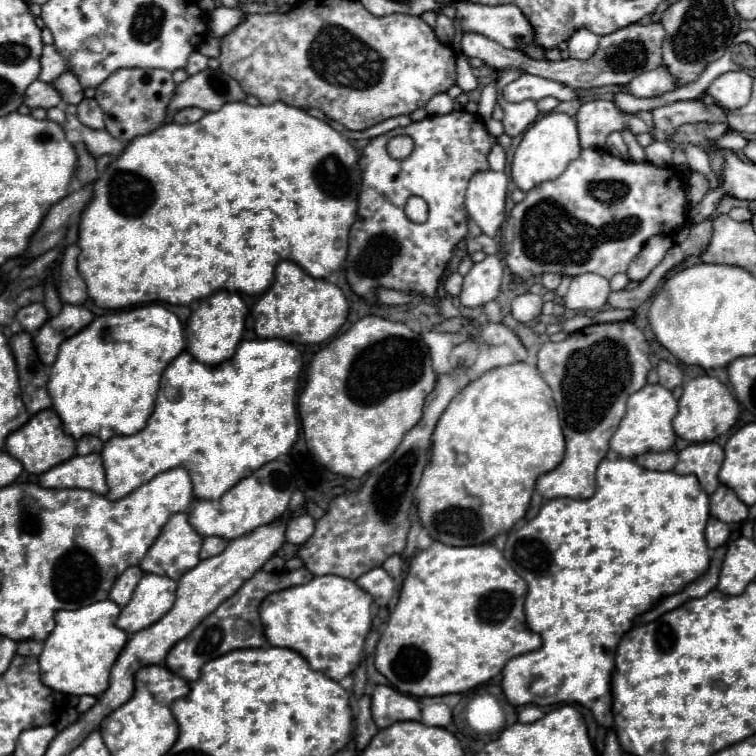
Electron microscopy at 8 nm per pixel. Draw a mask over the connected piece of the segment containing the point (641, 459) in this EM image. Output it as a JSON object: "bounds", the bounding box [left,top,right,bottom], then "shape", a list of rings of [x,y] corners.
{"bounds":[635,451,677,471],"shape":[[[661,451],[661,453],[643,453],[635,459],[641,467],[653,471],[673,471],[677,453],[675,451]]]}

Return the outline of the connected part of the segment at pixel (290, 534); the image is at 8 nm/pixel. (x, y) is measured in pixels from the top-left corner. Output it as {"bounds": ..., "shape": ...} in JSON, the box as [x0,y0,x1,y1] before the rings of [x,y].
{"bounds":[285,513,315,545],"shape":[[[301,513],[301,515],[291,517],[287,521],[287,525],[285,525],[285,539],[291,545],[301,545],[301,543],[305,543],[311,537],[313,529],[315,529],[313,517],[307,515],[307,513]]]}

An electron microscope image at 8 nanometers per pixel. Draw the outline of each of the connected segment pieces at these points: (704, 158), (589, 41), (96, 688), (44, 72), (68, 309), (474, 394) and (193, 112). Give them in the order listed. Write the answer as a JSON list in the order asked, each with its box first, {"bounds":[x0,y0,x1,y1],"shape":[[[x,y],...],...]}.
[{"bounds":[685,145,717,187],"shape":[[[687,145],[685,155],[687,155],[687,161],[689,161],[689,169],[697,171],[697,173],[703,173],[711,181],[711,187],[717,187],[717,177],[713,175],[713,171],[709,167],[707,151],[699,145]]]},{"bounds":[567,29,599,59],"shape":[[[579,29],[569,37],[567,45],[569,45],[569,55],[573,59],[589,59],[599,45],[599,35],[591,33],[589,29]]]},{"bounds":[39,599,127,697],"shape":[[[109,599],[75,611],[59,611],[55,615],[55,629],[45,639],[43,653],[39,655],[41,681],[61,693],[99,697],[109,687],[109,671],[127,643],[127,633],[115,625],[119,611],[119,605]]]},{"bounds":[39,45,65,83],"shape":[[[45,45],[43,47],[43,55],[41,55],[41,73],[39,73],[39,81],[51,83],[55,81],[63,71],[65,71],[65,61],[61,59],[61,55],[57,53],[57,49],[53,45]]]},{"bounds":[33,305,93,365],"shape":[[[63,305],[61,313],[47,319],[47,323],[37,331],[37,335],[33,337],[35,349],[39,359],[45,365],[53,365],[59,345],[73,337],[75,333],[79,333],[83,327],[87,327],[93,321],[93,313],[83,307],[83,305]]]},{"bounds":[417,363,565,545],"shape":[[[527,363],[495,367],[471,381],[447,405],[431,441],[429,463],[417,487],[417,511],[431,537],[447,545],[481,545],[499,533],[507,533],[527,513],[537,477],[555,469],[565,453],[565,439],[551,387],[537,367]]]},{"bounds":[173,107,205,123],"shape":[[[189,107],[189,109],[181,109],[181,111],[177,111],[177,113],[173,115],[173,121],[175,121],[175,123],[195,123],[195,121],[199,121],[203,115],[205,115],[203,109]]]}]

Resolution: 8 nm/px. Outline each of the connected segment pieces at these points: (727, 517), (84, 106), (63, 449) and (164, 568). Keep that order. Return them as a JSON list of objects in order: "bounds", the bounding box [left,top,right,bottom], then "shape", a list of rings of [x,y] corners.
[{"bounds":[709,485,749,523],"shape":[[[719,485],[717,491],[709,497],[711,501],[711,517],[723,523],[743,523],[749,517],[749,507],[735,497],[733,489],[727,485]]]},{"bounds":[77,99,105,129],"shape":[[[83,99],[79,105],[77,105],[77,111],[79,111],[79,121],[91,129],[105,129],[105,123],[103,123],[103,111],[99,109],[97,101],[95,99]]]},{"bounds":[5,409,77,475],"shape":[[[45,409],[45,411],[39,411],[35,413],[27,425],[23,425],[23,429],[17,429],[15,433],[11,433],[7,437],[7,443],[5,443],[7,451],[19,459],[25,467],[25,471],[33,473],[33,475],[41,475],[45,473],[47,469],[71,459],[75,455],[75,447],[77,447],[77,441],[69,435],[63,433],[63,427],[61,427],[61,419],[59,415],[53,411],[53,409]]]},{"bounds":[141,513,203,581],"shape":[[[175,513],[165,523],[151,549],[145,553],[141,569],[177,581],[199,563],[201,543],[203,537],[189,525],[187,515]]]}]

